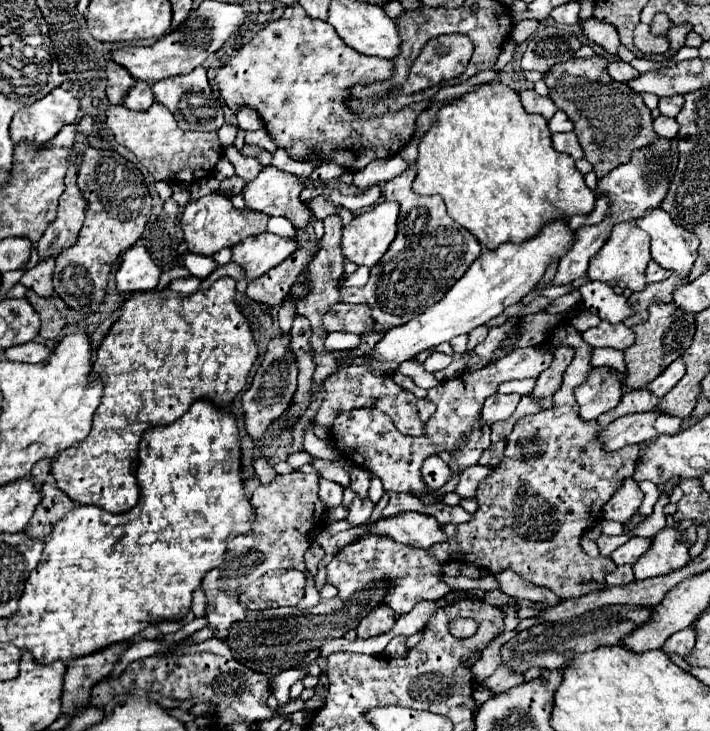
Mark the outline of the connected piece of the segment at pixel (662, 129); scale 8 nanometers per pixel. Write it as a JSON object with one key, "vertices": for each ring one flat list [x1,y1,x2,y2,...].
{"vertices":[[659,116,655,122,655,132,663,138,675,138,677,136,677,130,679,130,679,124,675,118,667,118,667,116]]}

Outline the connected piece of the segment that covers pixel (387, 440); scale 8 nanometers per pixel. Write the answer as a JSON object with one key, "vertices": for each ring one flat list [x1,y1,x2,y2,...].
{"vertices":[[533,346,533,348,515,348,507,358,487,364,477,372,463,372,457,378,441,382,437,388,431,388,427,400,431,400,437,410,427,420,425,432,421,436,401,434,391,418,375,410,375,400,369,400,363,408,343,412,333,424,333,444,345,460,371,470,387,492,427,492,427,486,421,476,421,466,425,458,439,454,441,450,453,450,457,442,467,438,471,424,481,416,481,408,487,396,497,392,497,386,505,380,537,378,553,360,553,346]]}

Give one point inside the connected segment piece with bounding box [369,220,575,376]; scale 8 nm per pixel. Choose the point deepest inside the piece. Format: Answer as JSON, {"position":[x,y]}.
{"position":[498,279]}

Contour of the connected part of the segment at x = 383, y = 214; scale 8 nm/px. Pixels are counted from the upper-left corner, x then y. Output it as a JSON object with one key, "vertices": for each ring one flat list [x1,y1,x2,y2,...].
{"vertices":[[381,202,343,226,341,250,349,262,373,268,397,232,399,204]]}

